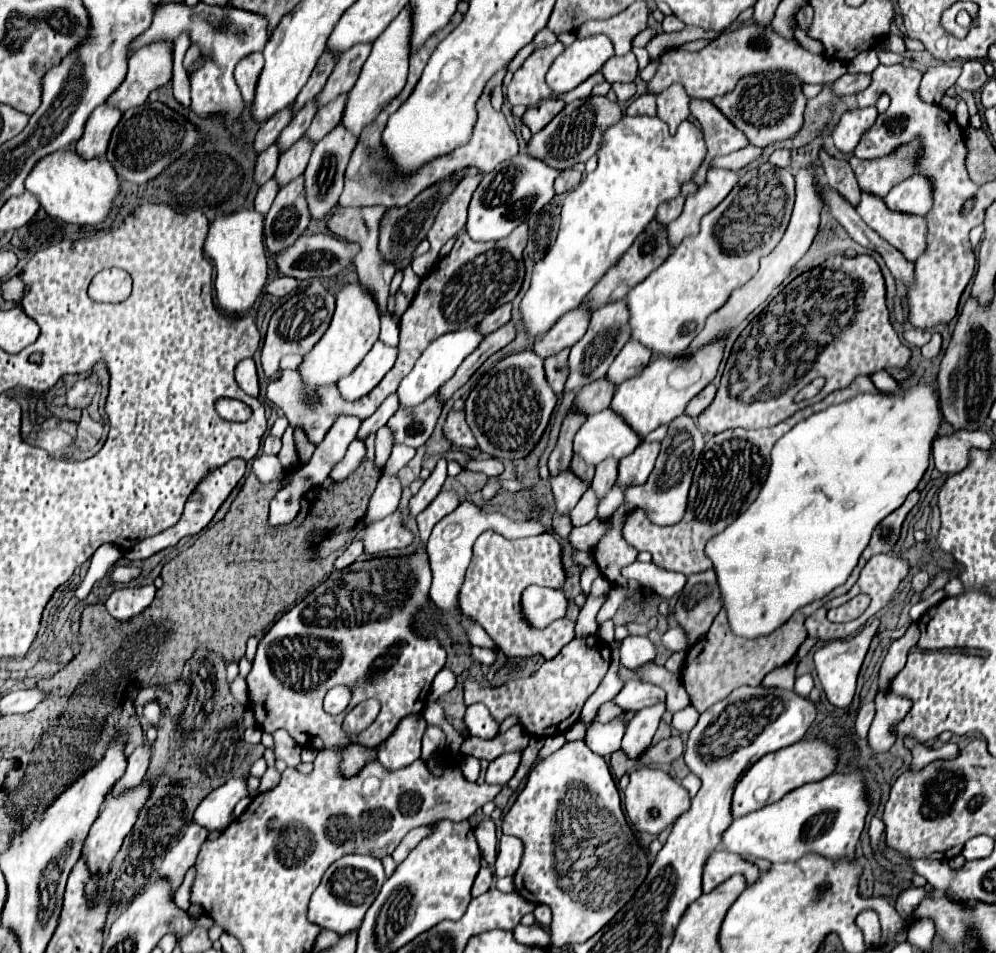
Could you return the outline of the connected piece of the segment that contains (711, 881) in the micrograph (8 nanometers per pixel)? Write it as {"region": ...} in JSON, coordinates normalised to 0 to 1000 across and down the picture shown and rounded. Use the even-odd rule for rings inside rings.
{"region":[[[717,892],[717,896],[711,898],[711,905],[709,905],[707,917],[705,917],[707,938],[715,936],[719,930],[723,930],[727,923],[731,923],[737,917],[745,917],[751,923],[751,928],[757,928],[761,921],[761,911],[735,894]]]}

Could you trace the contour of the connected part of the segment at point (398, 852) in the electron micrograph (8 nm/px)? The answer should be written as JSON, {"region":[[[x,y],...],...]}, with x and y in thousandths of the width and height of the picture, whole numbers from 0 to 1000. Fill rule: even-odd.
{"region":[[[422,867],[422,869],[412,871],[412,873],[406,877],[406,881],[402,884],[402,888],[396,892],[396,896],[394,896],[396,905],[402,907],[402,905],[422,886],[422,881],[426,881],[430,875],[434,875],[434,869],[436,869],[436,867]]]}

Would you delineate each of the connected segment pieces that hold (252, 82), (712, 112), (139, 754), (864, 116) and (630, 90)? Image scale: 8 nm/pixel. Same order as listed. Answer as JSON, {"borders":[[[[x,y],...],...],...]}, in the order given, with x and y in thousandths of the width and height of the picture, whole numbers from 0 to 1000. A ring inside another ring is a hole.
{"borders":[[[[255,55],[251,59],[247,59],[245,63],[239,65],[235,82],[237,88],[243,97],[245,109],[251,113],[253,111],[253,103],[255,103],[255,94],[257,94],[257,82],[261,80],[261,73],[265,71],[265,61],[261,55]]],[[[693,105],[695,122],[703,128],[709,149],[709,166],[703,172],[703,178],[699,178],[699,187],[695,187],[699,193],[707,193],[709,180],[713,176],[713,168],[721,162],[733,162],[747,153],[751,153],[751,145],[739,136],[739,132],[719,115],[719,111],[713,105]]],[[[147,779],[147,781],[139,783],[139,785],[131,791],[131,795],[129,795],[127,812],[124,812],[122,818],[112,827],[112,833],[110,833],[110,835],[118,835],[122,829],[141,823],[141,818],[143,818],[143,816],[147,814],[147,810],[149,810],[151,795],[153,795],[153,781]]],[[[873,111],[873,113],[859,113],[859,115],[849,118],[843,124],[843,128],[841,128],[841,132],[839,132],[837,141],[835,141],[839,155],[847,164],[855,162],[857,155],[861,153],[863,145],[876,134],[880,124],[882,124],[882,118],[880,118],[878,111]]],[[[618,86],[618,88],[614,90],[614,94],[618,97],[618,101],[620,101],[622,107],[631,107],[631,105],[635,105],[635,103],[639,101],[639,90],[637,90],[637,88],[624,88],[624,86]]]]}

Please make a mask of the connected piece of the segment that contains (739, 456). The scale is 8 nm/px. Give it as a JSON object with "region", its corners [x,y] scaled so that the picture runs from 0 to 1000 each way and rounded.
{"region":[[[871,395],[857,397],[857,401],[853,405],[849,405],[847,409],[835,411],[827,420],[823,420],[807,430],[801,430],[797,437],[793,437],[791,441],[787,441],[775,449],[763,449],[763,451],[737,449],[737,451],[729,451],[729,453],[715,458],[709,464],[709,468],[703,476],[701,489],[697,493],[697,504],[695,504],[695,512],[693,512],[693,520],[691,520],[691,535],[689,535],[687,548],[683,548],[679,552],[671,552],[671,554],[655,552],[655,548],[649,546],[649,539],[645,535],[639,535],[627,552],[627,565],[641,579],[645,579],[645,577],[653,579],[655,588],[661,596],[685,600],[689,604],[715,596],[715,590],[707,581],[709,569],[715,562],[723,560],[731,550],[735,550],[759,525],[759,520],[771,499],[773,472],[781,464],[781,460],[785,460],[803,441],[807,441],[807,439],[811,439],[811,437],[815,437],[835,424],[843,424],[843,422],[847,422],[859,413],[865,413],[865,411],[882,411],[876,405]]]}

